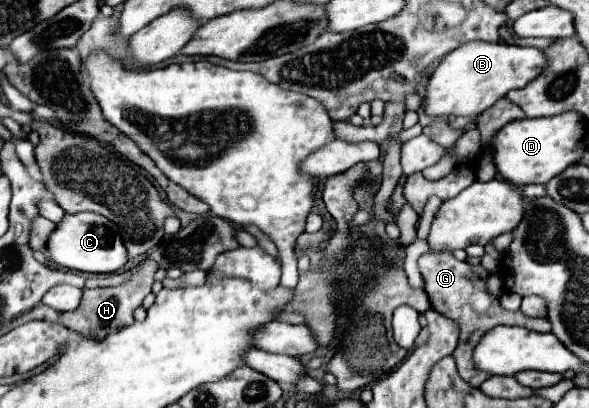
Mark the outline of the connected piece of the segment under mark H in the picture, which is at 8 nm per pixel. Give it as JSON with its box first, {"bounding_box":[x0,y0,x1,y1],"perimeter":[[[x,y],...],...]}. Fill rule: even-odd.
{"bounding_box":[27,260,157,338],"perimeter":[[[153,260],[143,262],[133,268],[133,274],[127,282],[115,286],[115,288],[95,288],[95,290],[83,290],[83,300],[81,306],[73,312],[57,312],[45,304],[35,306],[33,310],[27,312],[29,320],[53,320],[59,322],[79,334],[85,334],[87,338],[105,338],[105,334],[117,332],[121,326],[129,326],[133,322],[133,310],[143,302],[143,298],[151,292],[151,286],[155,282],[155,272],[157,264]]]}

